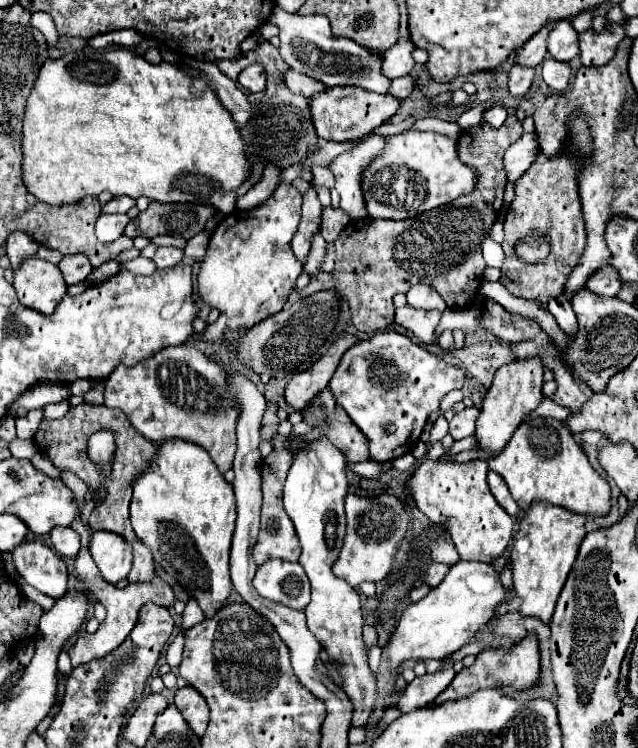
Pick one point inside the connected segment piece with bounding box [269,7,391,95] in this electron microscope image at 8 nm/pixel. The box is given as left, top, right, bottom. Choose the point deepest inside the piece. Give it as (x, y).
(307, 45)

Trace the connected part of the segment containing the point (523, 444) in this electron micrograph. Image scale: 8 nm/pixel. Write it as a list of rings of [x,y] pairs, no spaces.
[[[553,419],[549,425],[519,425],[505,449],[488,460],[488,467],[505,479],[521,515],[527,513],[533,501],[547,501],[587,517],[605,517],[611,509],[609,483],[591,467],[587,453],[561,421]]]

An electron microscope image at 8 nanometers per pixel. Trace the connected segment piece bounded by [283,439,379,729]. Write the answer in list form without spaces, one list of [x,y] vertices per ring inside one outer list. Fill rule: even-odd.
[[[327,439],[309,443],[309,449],[295,455],[295,461],[285,481],[283,503],[285,503],[287,515],[295,525],[295,531],[303,549],[299,563],[311,581],[311,603],[305,607],[307,627],[327,651],[329,661],[337,665],[337,671],[341,675],[341,687],[347,693],[349,701],[353,703],[351,727],[367,729],[379,695],[377,695],[377,677],[369,667],[369,661],[367,661],[369,657],[365,651],[365,643],[361,639],[361,627],[363,627],[361,603],[359,603],[357,591],[343,579],[335,577],[331,571],[331,565],[337,559],[345,537],[345,511],[343,511],[343,501],[347,495],[345,471],[347,469],[345,469],[343,453],[335,449]],[[331,513],[335,515],[337,533],[333,543],[329,545],[325,537],[325,525]]]

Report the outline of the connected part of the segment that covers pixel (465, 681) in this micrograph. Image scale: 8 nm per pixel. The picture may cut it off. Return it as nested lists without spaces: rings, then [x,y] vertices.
[[[527,637],[521,643],[513,645],[511,649],[487,649],[477,655],[477,661],[455,675],[451,685],[443,691],[443,695],[437,697],[437,703],[443,703],[447,699],[461,699],[469,693],[483,689],[483,687],[503,687],[511,685],[513,689],[529,689],[535,685],[539,677],[539,647],[535,637]]]

